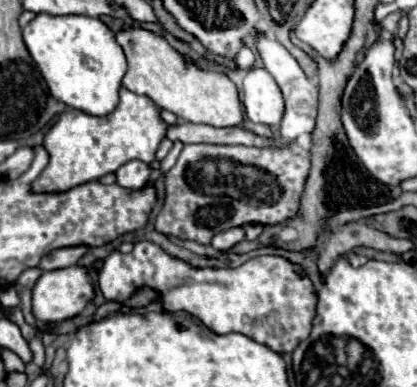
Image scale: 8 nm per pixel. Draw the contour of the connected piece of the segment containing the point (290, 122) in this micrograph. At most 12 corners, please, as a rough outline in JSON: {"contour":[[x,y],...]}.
{"contour":[[259,36],[285,98],[281,138],[315,130],[319,88],[277,40]]}

